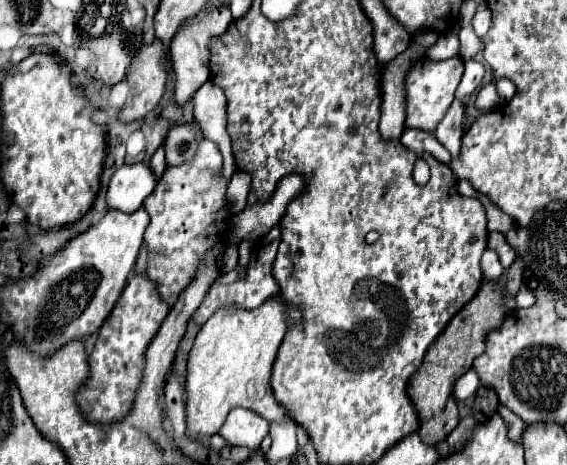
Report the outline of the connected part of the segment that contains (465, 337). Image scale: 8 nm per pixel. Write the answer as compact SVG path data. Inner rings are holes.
M494 282L482 284L478 294L450 320L450 324L434 340L434 344L430 344L424 356L422 368L418 368L418 374L410 376L408 396L418 412L418 418L420 418L418 434L422 436L424 444L436 446L438 442L446 440L448 434L458 426L460 416L458 416L456 398L452 396L452 386L462 374L466 374L472 368L474 358L478 358L484 352L486 332L500 326L500 322L504 320L506 310L502 306L502 298L504 298L504 292L498 288L498 284Z

